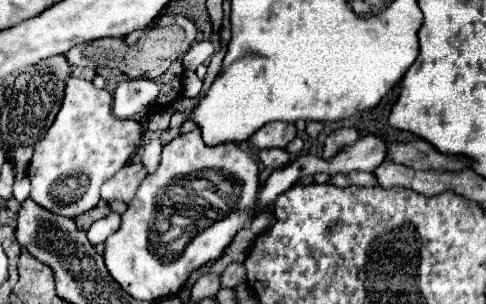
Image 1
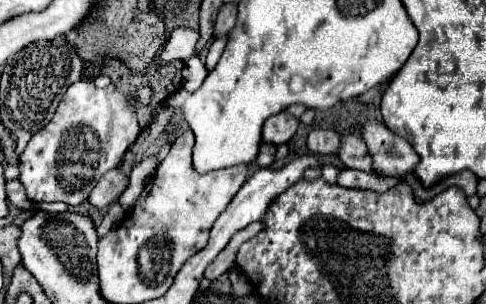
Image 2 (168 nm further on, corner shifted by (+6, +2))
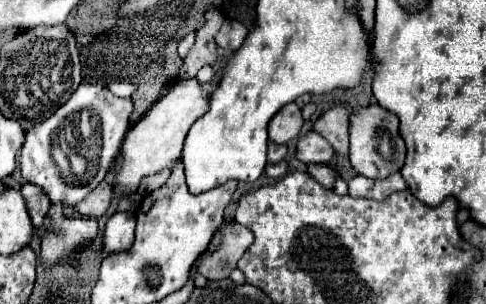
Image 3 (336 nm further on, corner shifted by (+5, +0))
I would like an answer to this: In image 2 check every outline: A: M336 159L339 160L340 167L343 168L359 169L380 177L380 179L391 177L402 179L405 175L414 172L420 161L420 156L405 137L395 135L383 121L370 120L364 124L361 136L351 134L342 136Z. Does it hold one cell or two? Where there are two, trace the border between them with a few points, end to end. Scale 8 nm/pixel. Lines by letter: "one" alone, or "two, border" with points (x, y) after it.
A: two, border (361, 135), (372, 159), (373, 167), (388, 177)

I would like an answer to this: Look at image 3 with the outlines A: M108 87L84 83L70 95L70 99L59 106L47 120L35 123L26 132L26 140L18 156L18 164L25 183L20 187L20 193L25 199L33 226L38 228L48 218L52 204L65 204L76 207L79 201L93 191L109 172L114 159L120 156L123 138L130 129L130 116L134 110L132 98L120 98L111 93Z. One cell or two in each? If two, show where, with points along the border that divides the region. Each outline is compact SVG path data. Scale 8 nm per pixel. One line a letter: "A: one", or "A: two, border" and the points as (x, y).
A: two, border (25, 182), (28, 181), (37, 185), (52, 203)

